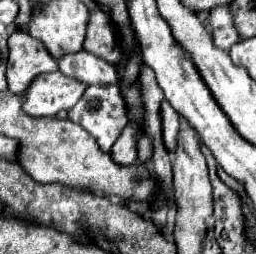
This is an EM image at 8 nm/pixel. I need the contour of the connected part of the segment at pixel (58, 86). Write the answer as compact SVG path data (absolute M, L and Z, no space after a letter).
M53 71L37 75L23 93L23 111L33 117L55 117L61 109L71 109L83 95L85 85L77 79Z

